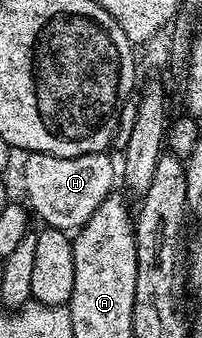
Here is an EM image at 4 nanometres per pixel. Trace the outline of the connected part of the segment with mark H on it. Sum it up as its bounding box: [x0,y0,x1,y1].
[22,153,116,232]

